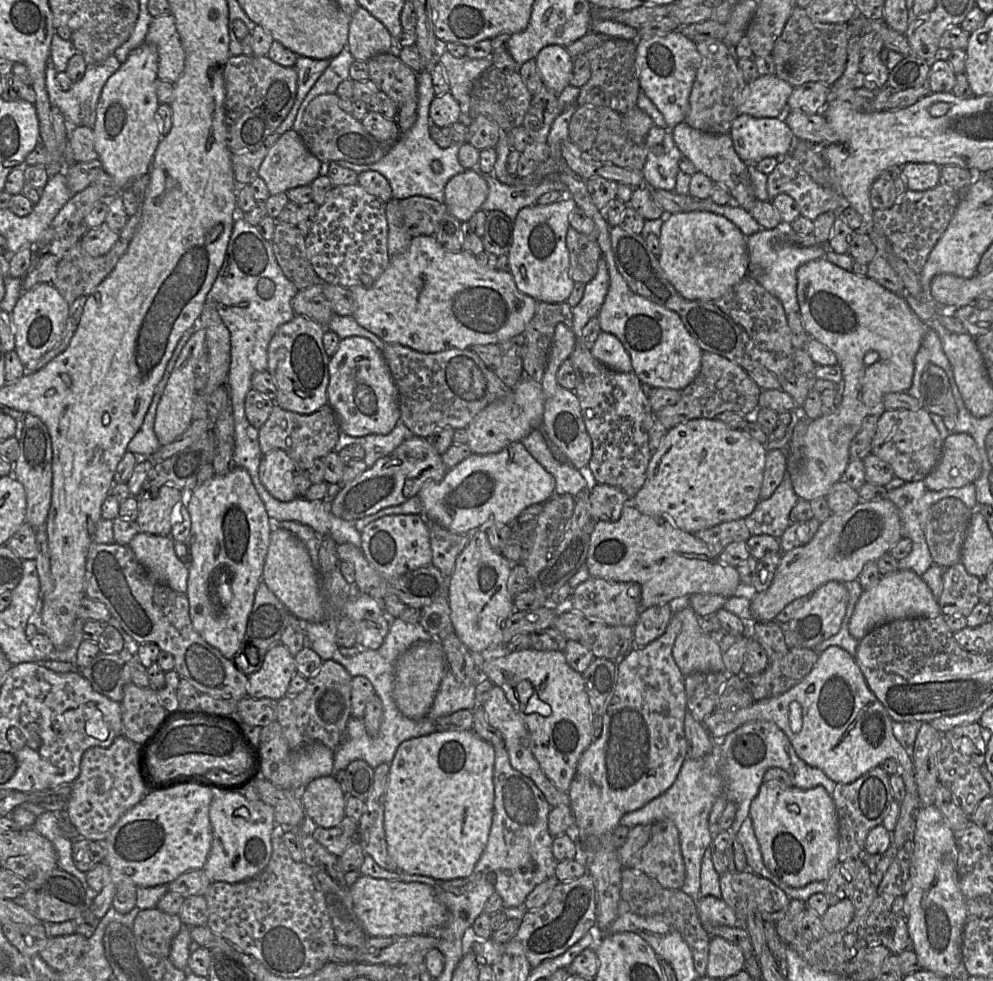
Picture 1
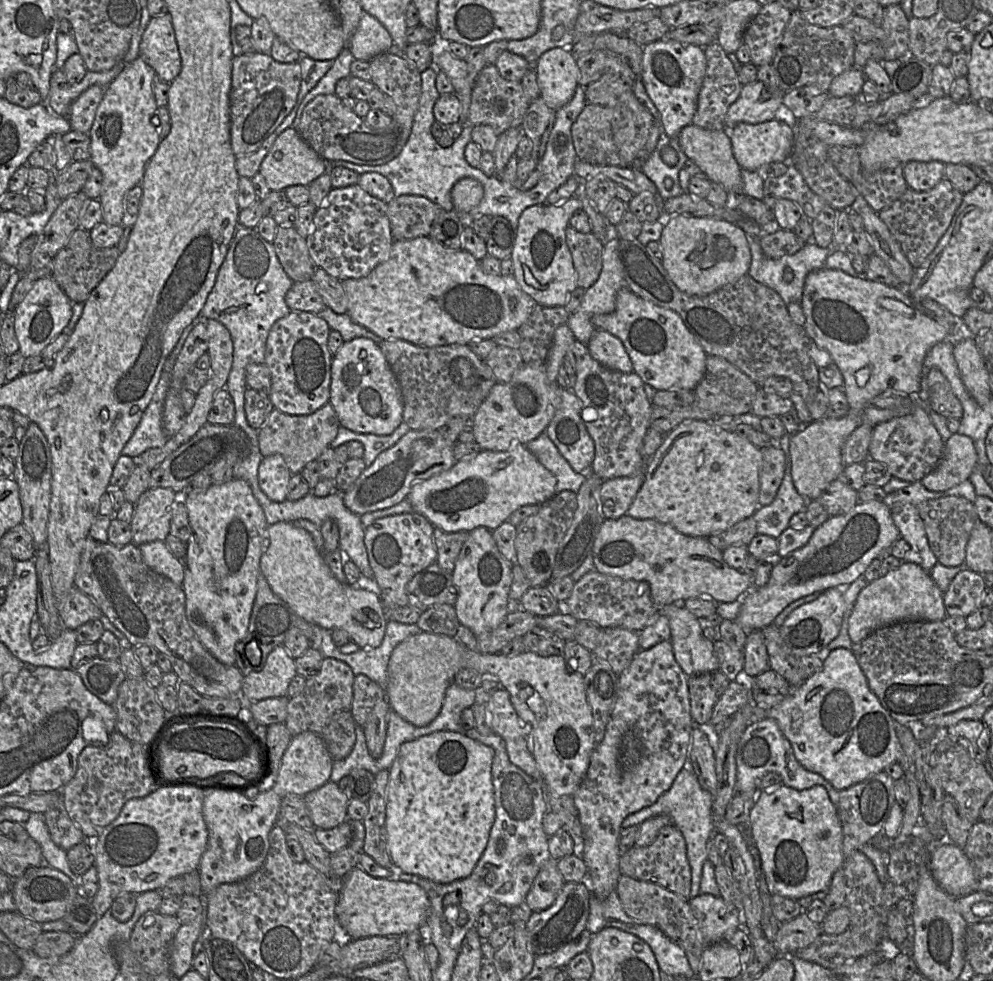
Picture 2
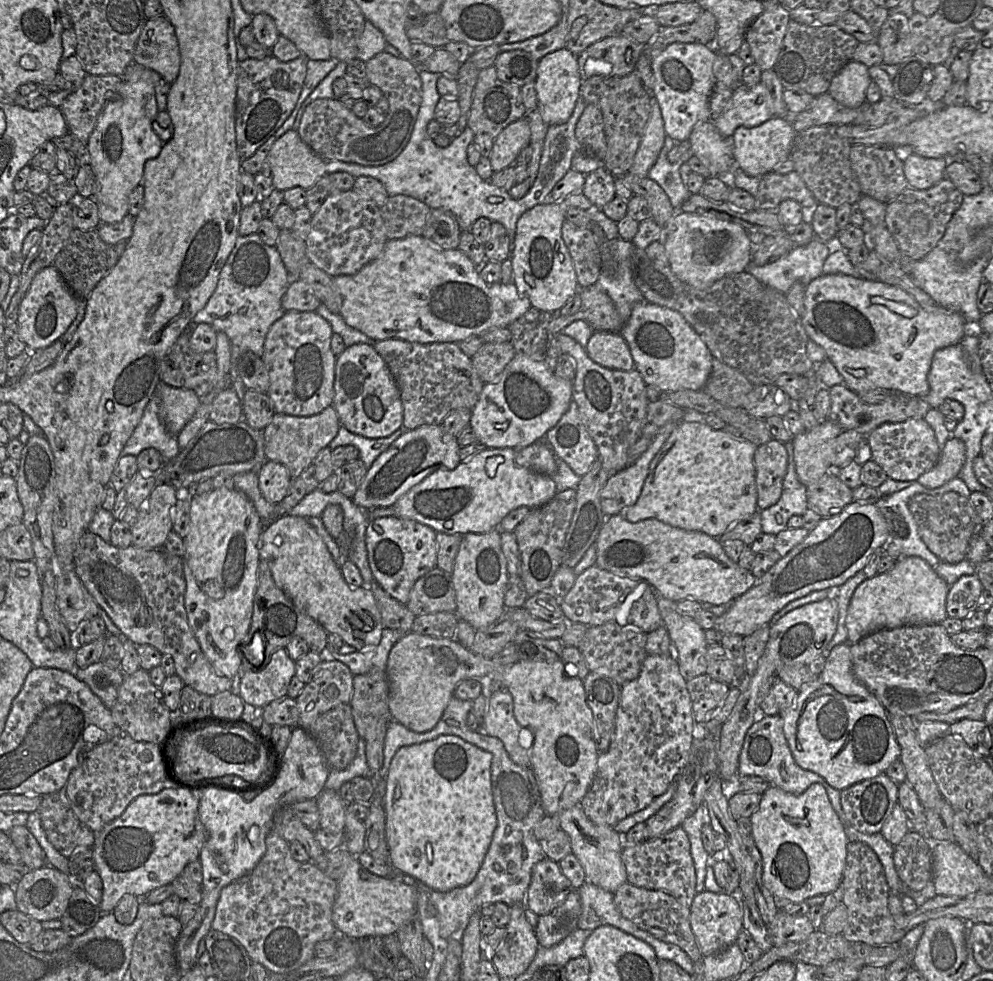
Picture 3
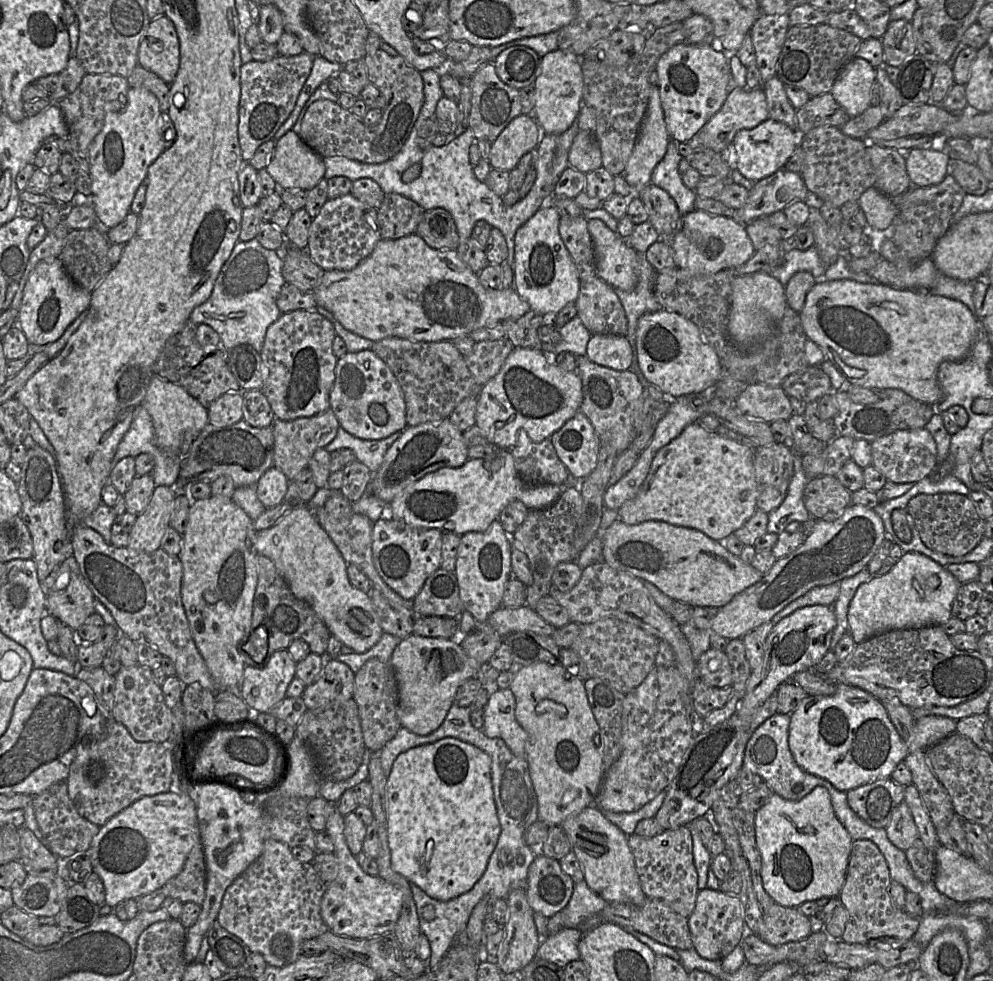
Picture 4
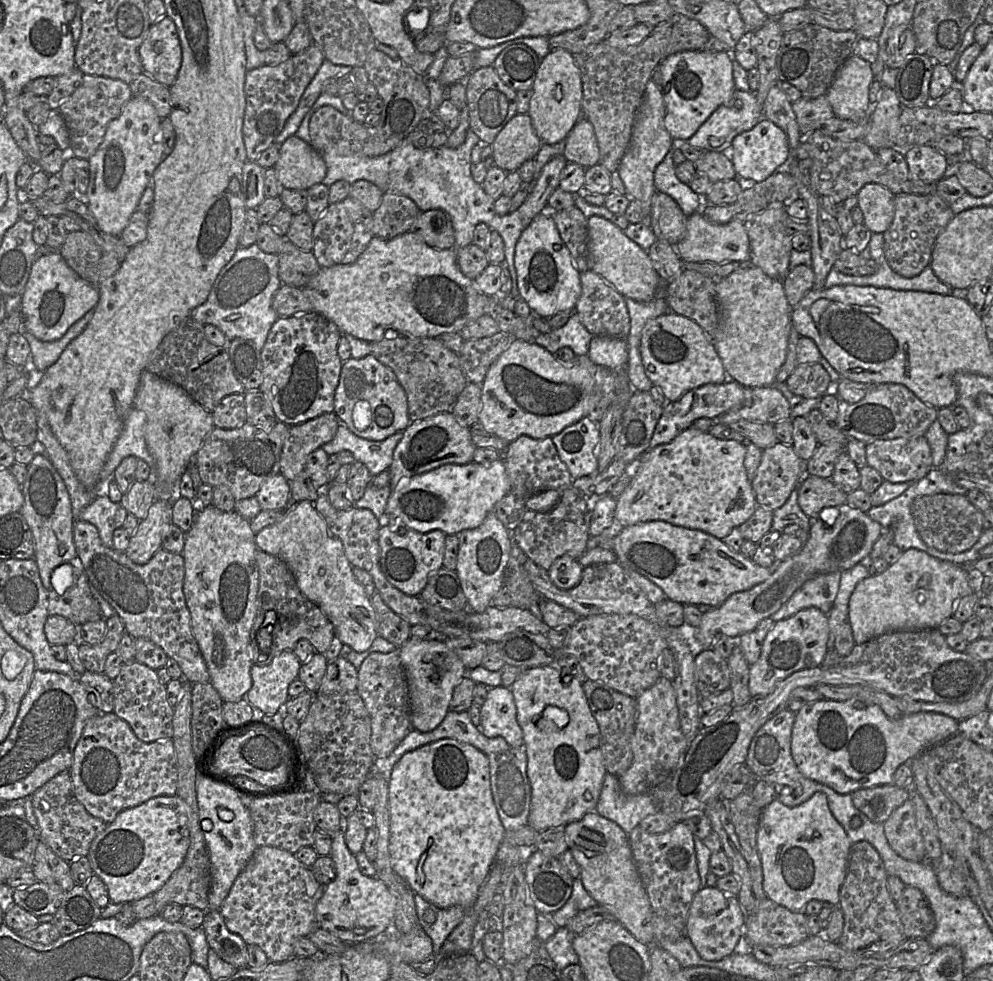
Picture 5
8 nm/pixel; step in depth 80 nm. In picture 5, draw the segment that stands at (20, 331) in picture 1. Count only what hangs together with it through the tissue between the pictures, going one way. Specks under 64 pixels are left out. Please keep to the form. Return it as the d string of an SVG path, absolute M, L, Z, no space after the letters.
M59 251L40 254L34 261L21 300L23 327L40 341L60 339L76 321L97 305L100 293L96 284L82 279L68 266Z

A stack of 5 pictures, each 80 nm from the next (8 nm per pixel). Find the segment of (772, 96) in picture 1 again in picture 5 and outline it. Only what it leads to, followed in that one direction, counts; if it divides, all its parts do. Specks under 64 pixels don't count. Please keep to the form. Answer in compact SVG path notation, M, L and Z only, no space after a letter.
M735 89L729 103L718 107L687 142L702 150L723 153L737 135L751 130L762 118L763 105L759 103L755 92Z

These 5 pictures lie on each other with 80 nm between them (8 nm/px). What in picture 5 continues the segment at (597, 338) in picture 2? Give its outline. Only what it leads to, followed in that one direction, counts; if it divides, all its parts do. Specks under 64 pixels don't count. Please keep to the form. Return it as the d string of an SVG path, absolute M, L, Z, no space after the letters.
M593 336L588 357L598 367L611 370L625 369L628 363L627 341L607 336Z

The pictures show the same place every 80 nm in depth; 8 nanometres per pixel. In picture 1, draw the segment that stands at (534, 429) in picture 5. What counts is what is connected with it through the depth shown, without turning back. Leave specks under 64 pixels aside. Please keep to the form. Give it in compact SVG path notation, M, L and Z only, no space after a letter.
M523 376L521 380L513 387L512 399L497 400L482 411L480 411L467 426L467 445L473 454L492 454L502 451L511 443L522 441L534 429L538 429L543 424L545 396L542 383Z

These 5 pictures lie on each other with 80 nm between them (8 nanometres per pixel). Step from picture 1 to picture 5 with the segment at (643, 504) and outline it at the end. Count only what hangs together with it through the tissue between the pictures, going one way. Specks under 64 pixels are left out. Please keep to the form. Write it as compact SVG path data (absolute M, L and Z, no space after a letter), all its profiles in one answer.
M689 427L671 442L648 449L636 463L636 474L617 498L615 521L621 527L662 520L675 526L704 531L718 539L726 537L733 528L746 522L755 512L756 502L752 483L744 466L746 444L723 440Z

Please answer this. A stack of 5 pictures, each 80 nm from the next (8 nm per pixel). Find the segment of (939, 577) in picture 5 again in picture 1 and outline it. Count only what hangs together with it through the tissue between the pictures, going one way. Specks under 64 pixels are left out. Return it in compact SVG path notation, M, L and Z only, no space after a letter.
M900 570L883 576L877 585L862 592L849 621L849 632L862 640L872 629L897 619L925 617L935 618L941 614L938 601L931 589L912 570Z

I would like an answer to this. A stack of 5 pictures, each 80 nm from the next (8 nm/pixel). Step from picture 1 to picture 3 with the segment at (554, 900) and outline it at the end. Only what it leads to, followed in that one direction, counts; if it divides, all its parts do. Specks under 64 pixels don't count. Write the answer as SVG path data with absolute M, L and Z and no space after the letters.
M572 889L565 900L550 913L540 915L535 935L540 946L551 947L578 928L578 919L582 906L577 889Z

